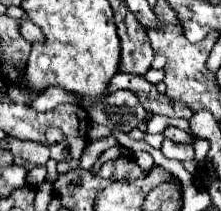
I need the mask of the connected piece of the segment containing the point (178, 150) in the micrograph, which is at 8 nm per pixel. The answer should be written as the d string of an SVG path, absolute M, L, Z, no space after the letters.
M165 139L165 141L163 141L161 151L163 151L165 157L177 159L177 161L189 161L189 159L193 159L193 155L195 155L193 145L189 145L189 143L173 143L171 139Z

